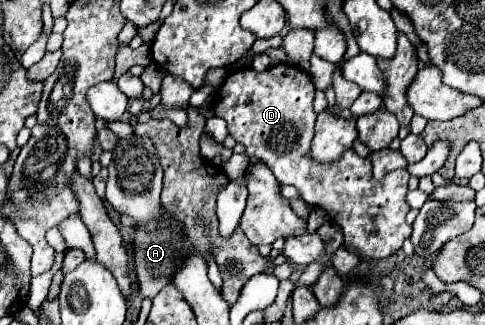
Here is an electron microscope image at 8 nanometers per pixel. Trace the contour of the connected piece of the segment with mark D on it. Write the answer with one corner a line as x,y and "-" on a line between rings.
274,64
264,72
256,72
248,66
234,70
222,82
212,110
226,120
228,132
246,146
250,158
262,160
280,184
292,184
302,200
330,214
344,234
344,244
354,248
360,260
388,258
402,248
402,242
412,232
404,220
410,210
406,204
410,174
402,168
382,180
374,180
370,160
360,158
352,148
336,164
314,164
308,154
316,120
312,100
314,84
304,70
290,64

